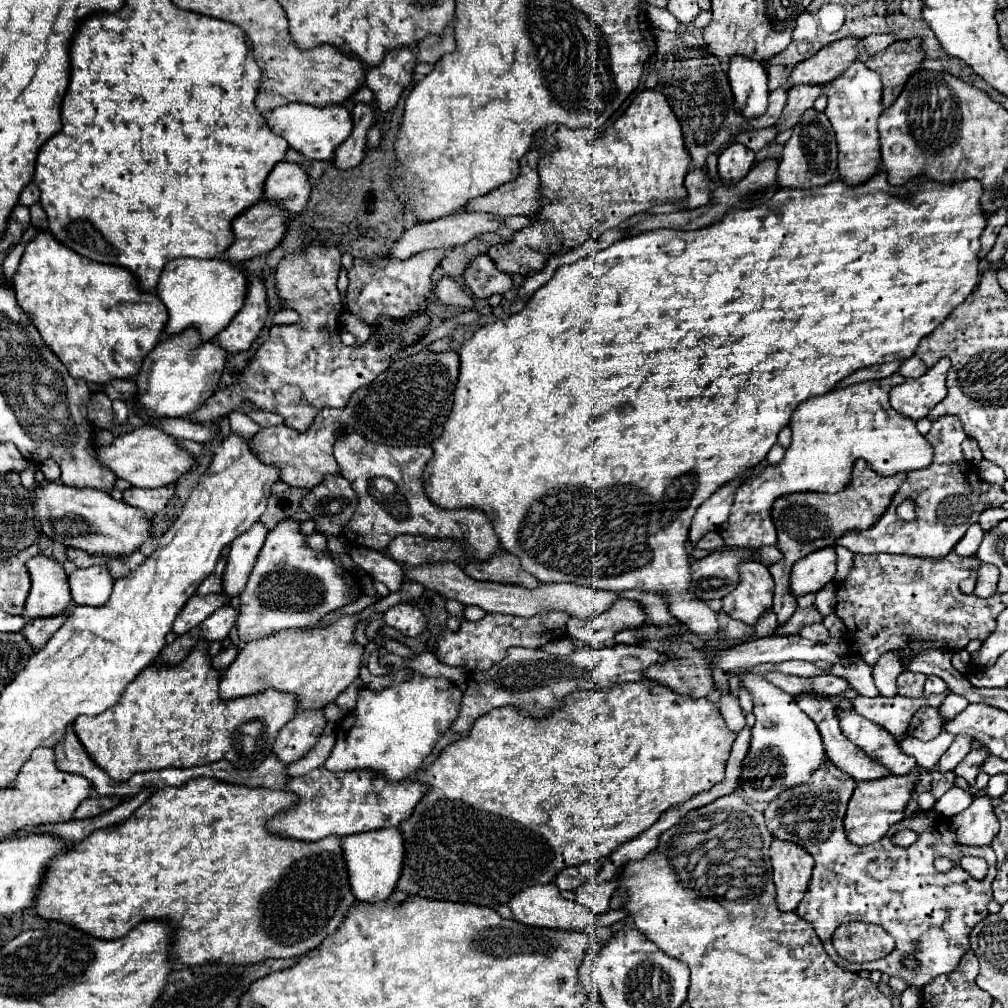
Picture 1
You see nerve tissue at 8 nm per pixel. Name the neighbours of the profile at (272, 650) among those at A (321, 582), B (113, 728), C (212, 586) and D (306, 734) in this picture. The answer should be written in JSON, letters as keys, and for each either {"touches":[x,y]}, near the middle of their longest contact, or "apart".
{"A":{"touches":[282,630]},"B":{"touches":[255,694]},"C":"apart","D":{"touches":[309,711]}}

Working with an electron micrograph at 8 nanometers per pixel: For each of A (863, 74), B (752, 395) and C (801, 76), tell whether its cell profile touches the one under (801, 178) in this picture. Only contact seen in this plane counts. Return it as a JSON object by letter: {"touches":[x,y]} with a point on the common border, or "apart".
{"A":{"touches":[836,143]},"B":{"touches":[810,189]},"C":"apart"}

